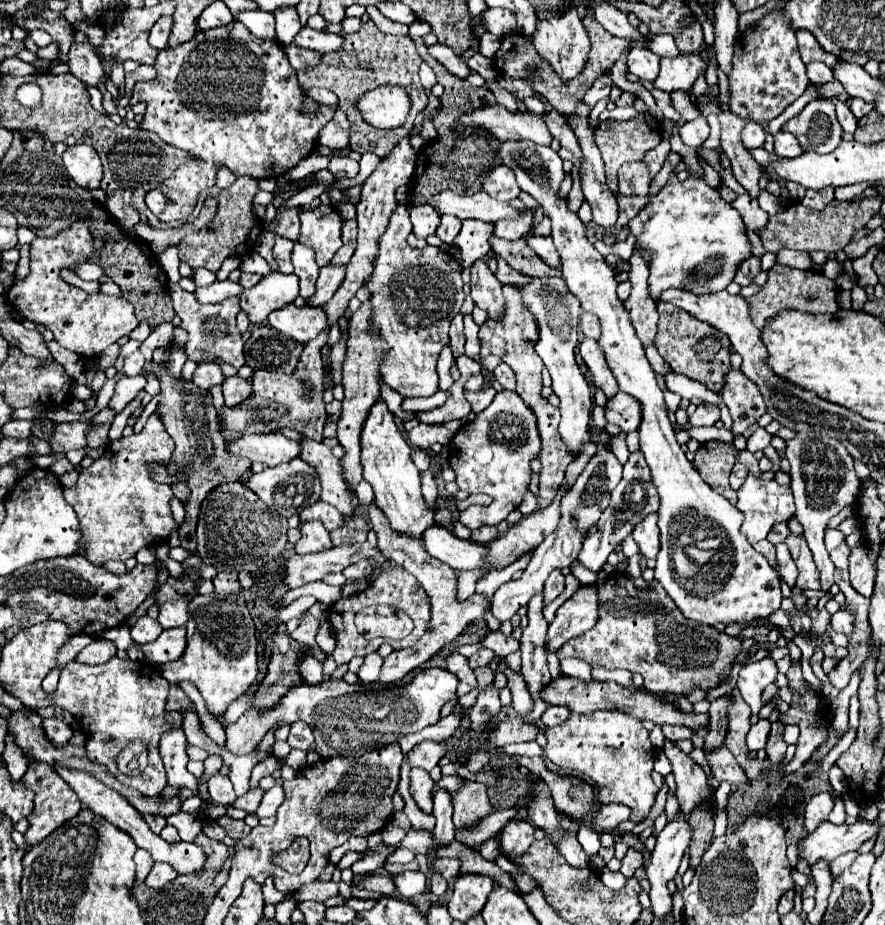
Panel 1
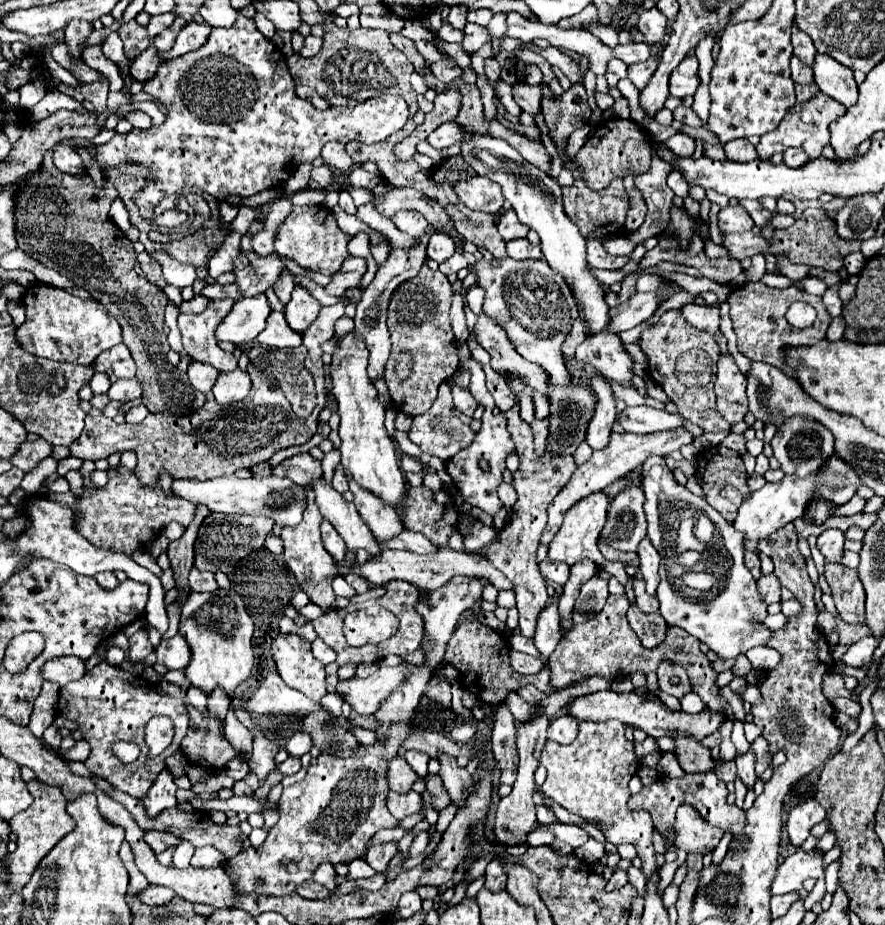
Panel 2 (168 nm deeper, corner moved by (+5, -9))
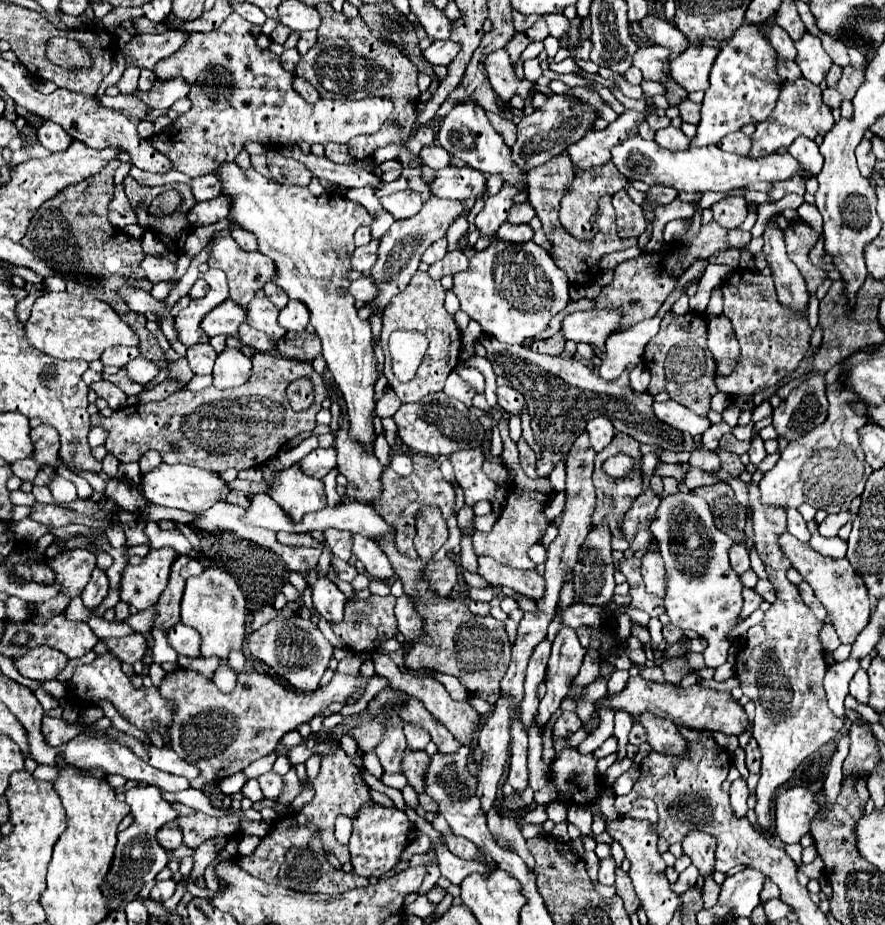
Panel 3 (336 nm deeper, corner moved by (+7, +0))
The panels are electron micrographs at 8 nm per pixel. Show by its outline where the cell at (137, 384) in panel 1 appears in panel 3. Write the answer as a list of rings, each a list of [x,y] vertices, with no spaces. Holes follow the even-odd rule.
[[[137,356],[135,360],[131,360],[131,362],[125,366],[125,372],[127,372],[127,376],[129,376],[133,382],[137,382],[137,384],[147,384],[147,382],[159,372],[159,368],[157,368],[153,362],[149,362],[147,358]]]

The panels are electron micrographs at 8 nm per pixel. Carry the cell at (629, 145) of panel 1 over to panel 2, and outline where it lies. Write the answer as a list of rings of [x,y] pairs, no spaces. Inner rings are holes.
[[[607,119],[597,125],[595,133],[577,153],[575,163],[581,171],[581,179],[585,181],[585,185],[591,191],[601,191],[609,187],[615,177],[641,175],[651,167],[651,137],[647,131],[637,131],[637,125],[629,119]]]

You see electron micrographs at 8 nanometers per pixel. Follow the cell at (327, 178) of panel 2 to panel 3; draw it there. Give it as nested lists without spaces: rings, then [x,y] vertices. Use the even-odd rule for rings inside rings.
[[[275,150],[267,152],[267,166],[271,170],[271,176],[285,186],[307,186],[313,178],[307,166],[303,166],[295,158],[285,158]]]

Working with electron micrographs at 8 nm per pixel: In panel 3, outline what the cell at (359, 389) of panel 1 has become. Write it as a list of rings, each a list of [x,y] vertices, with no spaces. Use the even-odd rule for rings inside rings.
[[[431,198],[429,202],[423,204],[423,208],[405,220],[397,220],[391,224],[391,228],[385,232],[385,236],[379,242],[379,254],[377,254],[377,262],[371,268],[371,280],[377,286],[377,296],[371,300],[373,306],[373,314],[383,316],[383,310],[387,306],[387,302],[401,290],[407,288],[409,280],[413,278],[413,274],[419,268],[423,250],[427,250],[435,240],[443,238],[447,234],[449,222],[453,218],[457,218],[463,212],[463,204],[459,200],[445,200],[445,198]]]

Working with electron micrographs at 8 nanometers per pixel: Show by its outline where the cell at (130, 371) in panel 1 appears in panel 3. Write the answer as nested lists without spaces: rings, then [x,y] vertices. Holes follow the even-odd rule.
[[[115,346],[115,348],[107,348],[101,354],[101,360],[103,360],[105,366],[123,368],[129,360],[133,360],[137,356],[139,356],[139,350],[135,346]]]

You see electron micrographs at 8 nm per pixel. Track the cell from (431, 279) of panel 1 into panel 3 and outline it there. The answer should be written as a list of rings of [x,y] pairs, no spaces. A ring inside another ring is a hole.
[[[417,272],[411,278],[411,284],[399,292],[395,298],[391,298],[391,302],[387,304],[385,312],[383,312],[383,334],[381,334],[381,348],[385,352],[385,368],[383,374],[389,380],[391,388],[395,390],[395,394],[399,396],[401,402],[419,402],[423,396],[431,394],[431,392],[439,392],[443,390],[445,378],[449,376],[449,372],[457,366],[459,362],[459,352],[461,352],[461,332],[457,328],[455,316],[449,314],[445,310],[445,290],[441,286],[439,280],[433,280],[427,272]],[[393,330],[417,330],[421,332],[427,340],[429,340],[429,350],[427,356],[423,358],[417,374],[413,380],[409,382],[399,382],[389,366],[389,352],[387,352],[387,342],[389,342],[389,334]]]

